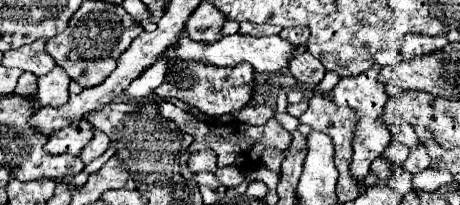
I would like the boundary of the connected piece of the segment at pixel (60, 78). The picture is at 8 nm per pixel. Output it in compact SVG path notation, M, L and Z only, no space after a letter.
M54 66L48 74L38 76L36 100L40 106L62 106L68 100L68 84L70 76L60 66Z

